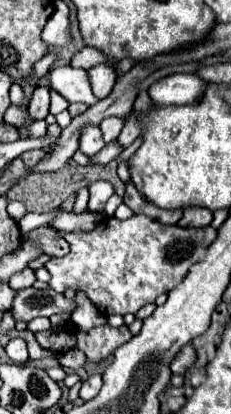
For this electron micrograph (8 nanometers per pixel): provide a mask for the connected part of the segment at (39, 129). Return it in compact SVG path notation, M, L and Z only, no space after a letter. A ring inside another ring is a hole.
M43 120L43 123L30 121L30 123L26 125L26 133L28 133L28 137L30 137L30 139L38 139L38 137L44 137L44 133L46 133L47 128L48 125L45 120Z

